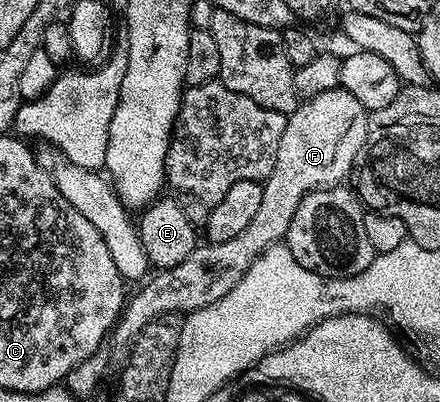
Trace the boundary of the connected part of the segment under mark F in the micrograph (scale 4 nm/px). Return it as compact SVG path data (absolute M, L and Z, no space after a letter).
M341 87L297 103L286 119L286 130L282 130L274 170L263 181L262 206L258 206L254 222L250 222L250 226L246 226L238 238L217 244L201 243L192 251L190 258L186 258L186 262L178 262L178 266L157 271L156 277L153 275L140 286L145 288L138 289L133 296L131 293L120 319L116 321L116 327L110 333L110 340L130 346L152 321L171 317L171 312L196 312L222 299L244 277L257 256L287 237L290 218L294 218L294 210L298 210L298 202L302 202L307 192L313 188L339 185L347 181L344 180L347 176L349 179L362 150L362 142L366 142L369 115L362 102Z

